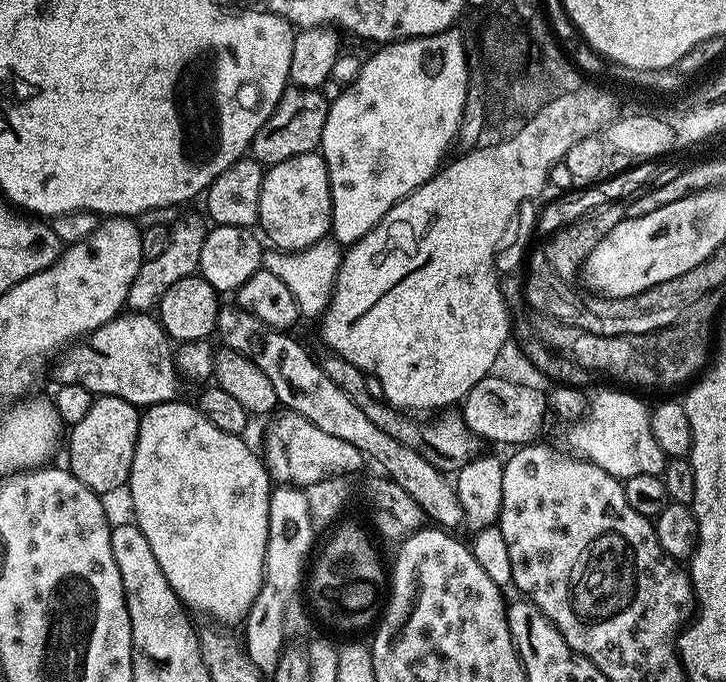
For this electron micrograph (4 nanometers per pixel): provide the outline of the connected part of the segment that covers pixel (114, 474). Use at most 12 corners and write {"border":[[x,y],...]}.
{"border":[[96,396],[71,425],[66,464],[90,491],[121,491],[141,415]]}

